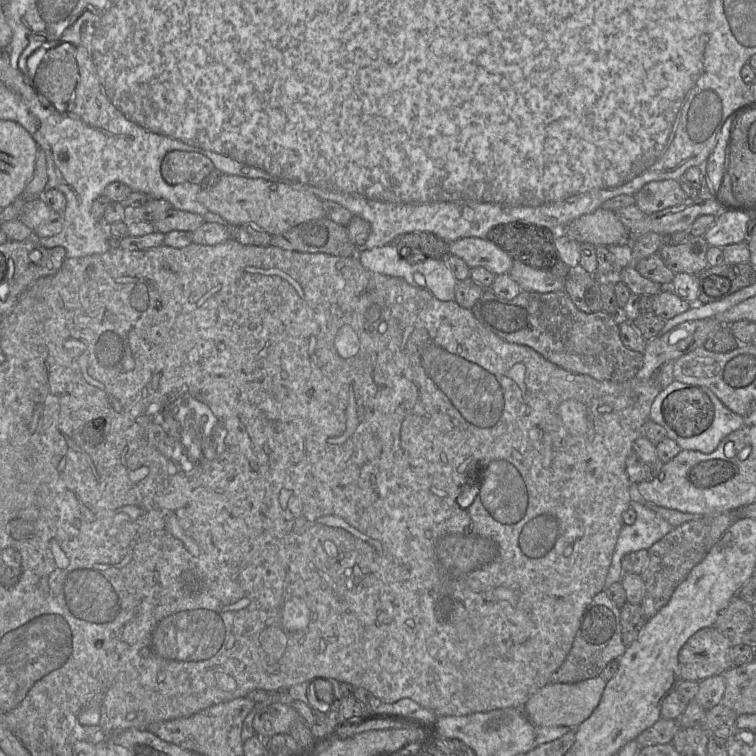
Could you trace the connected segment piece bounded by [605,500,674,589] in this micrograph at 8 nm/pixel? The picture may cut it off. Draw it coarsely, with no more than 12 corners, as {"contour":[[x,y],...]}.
{"contour":[[631,500],[637,518],[619,533],[606,589],[621,581],[624,555],[648,550],[674,528]]}

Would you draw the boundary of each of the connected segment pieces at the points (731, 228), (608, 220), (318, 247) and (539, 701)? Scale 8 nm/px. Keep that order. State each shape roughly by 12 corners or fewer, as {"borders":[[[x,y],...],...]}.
{"borders":[[[749,212],[716,216],[704,239],[723,248],[747,241]],[[599,208],[560,233],[594,246],[629,243],[614,211]],[[329,218],[272,236],[287,250],[358,257],[347,227]],[[608,681],[548,683],[523,711],[537,726],[578,727]]]}

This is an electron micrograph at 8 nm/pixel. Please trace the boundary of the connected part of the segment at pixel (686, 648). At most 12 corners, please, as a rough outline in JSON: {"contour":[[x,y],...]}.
{"contour":[[715,626],[679,651],[682,681],[702,681],[732,667],[734,641]]}

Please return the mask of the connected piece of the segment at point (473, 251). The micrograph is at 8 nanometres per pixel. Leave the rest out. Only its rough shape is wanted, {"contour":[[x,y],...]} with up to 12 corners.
{"contour":[[462,238],[450,255],[470,269],[507,274],[513,260],[486,239]]}

